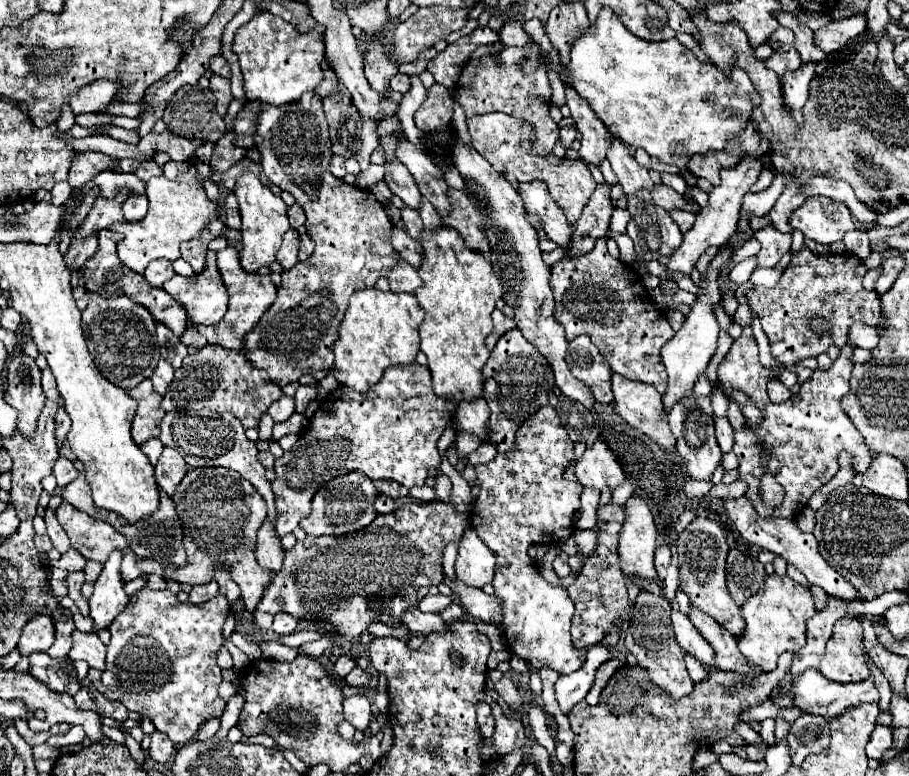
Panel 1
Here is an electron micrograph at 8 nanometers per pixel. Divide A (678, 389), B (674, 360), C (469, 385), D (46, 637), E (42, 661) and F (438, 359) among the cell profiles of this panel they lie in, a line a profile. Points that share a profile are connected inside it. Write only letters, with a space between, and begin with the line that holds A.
A B
C F
D
E

